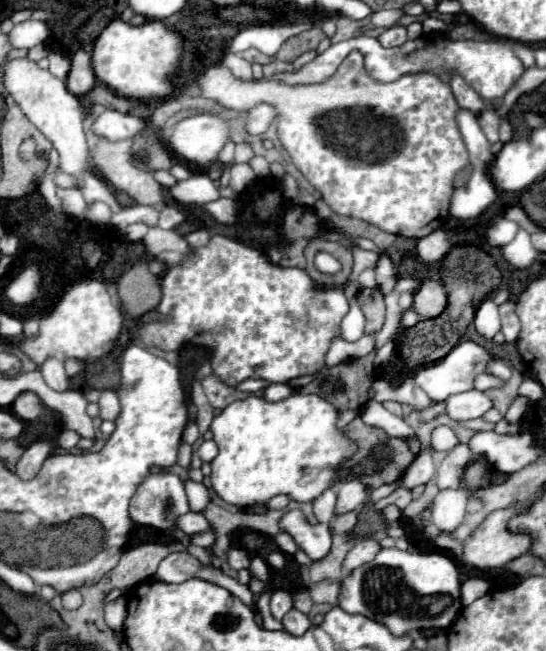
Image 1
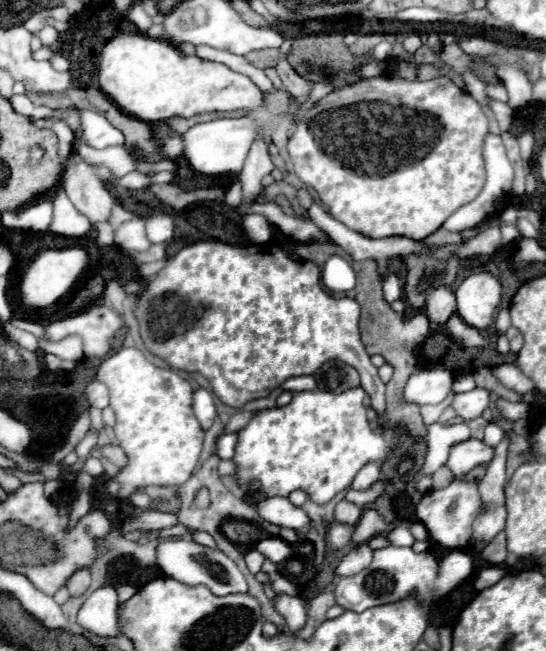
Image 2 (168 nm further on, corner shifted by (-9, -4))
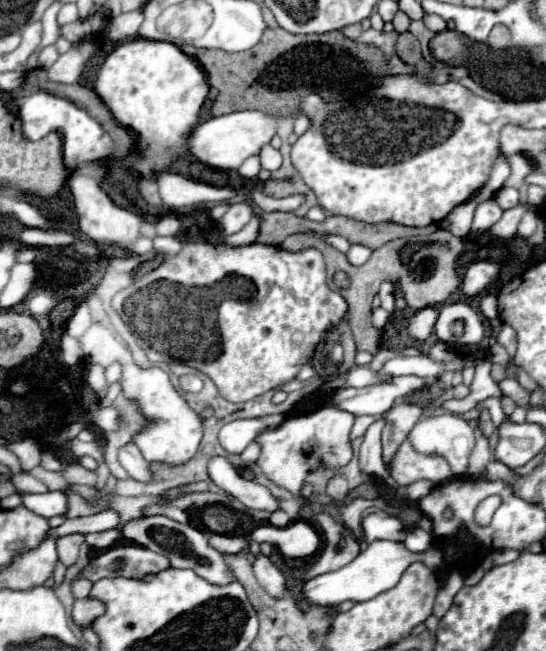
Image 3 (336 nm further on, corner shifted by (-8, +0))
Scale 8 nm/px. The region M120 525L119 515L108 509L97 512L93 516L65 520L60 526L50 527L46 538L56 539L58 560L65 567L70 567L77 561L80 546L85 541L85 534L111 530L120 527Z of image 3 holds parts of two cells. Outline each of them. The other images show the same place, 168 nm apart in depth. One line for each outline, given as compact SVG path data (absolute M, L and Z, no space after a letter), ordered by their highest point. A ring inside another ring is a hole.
M108 509L97 512L93 516L85 518L75 518L75 520L65 520L63 524L50 527L46 538L59 539L62 536L71 534L89 534L90 532L103 532L120 527L119 515L115 511Z
M71 534L56 539L58 560L60 560L65 567L70 567L76 563L83 541L85 541L83 534Z

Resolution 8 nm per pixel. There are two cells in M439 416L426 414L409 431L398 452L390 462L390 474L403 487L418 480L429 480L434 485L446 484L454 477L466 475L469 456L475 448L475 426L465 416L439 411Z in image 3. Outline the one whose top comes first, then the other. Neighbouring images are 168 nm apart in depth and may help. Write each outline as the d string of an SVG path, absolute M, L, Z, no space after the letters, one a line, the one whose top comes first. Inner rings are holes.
M441 411L438 413L439 416L431 416L432 413L422 416L415 424L415 427L409 431L407 439L409 439L411 447L417 452L425 455L440 456L447 460L454 477L465 476L469 456L471 456L476 444L475 426L474 424L471 426L467 420L463 420L467 418L465 416Z
M409 439L401 443L390 462L390 474L403 487L418 480L429 480L434 485L446 484L454 478L447 460L440 456L425 455L411 447Z

